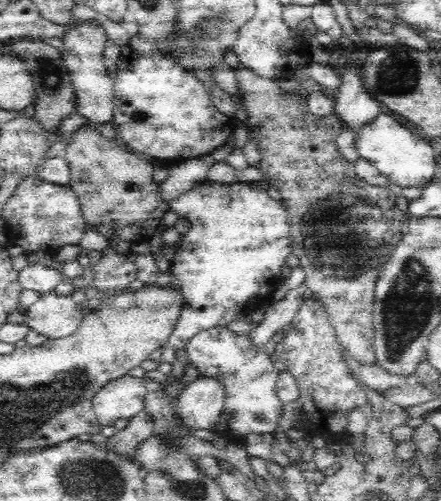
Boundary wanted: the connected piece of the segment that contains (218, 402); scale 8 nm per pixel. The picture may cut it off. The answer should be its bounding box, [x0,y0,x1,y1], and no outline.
[175,376,226,430]

